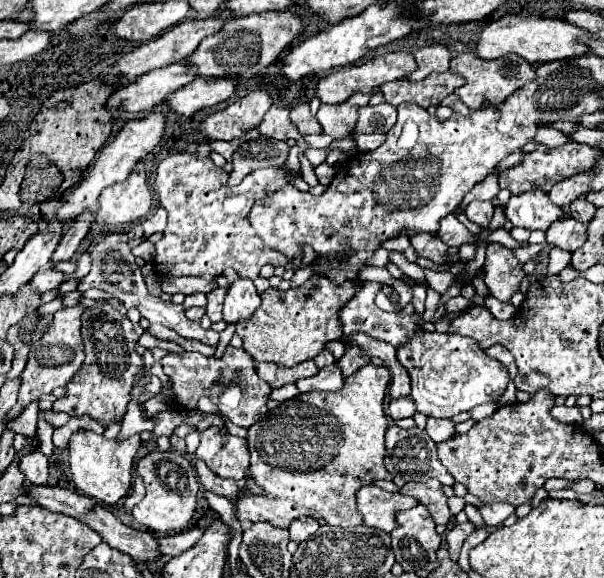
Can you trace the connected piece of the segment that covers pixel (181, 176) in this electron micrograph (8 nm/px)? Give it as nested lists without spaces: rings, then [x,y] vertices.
[[[182,152],[182,154],[168,156],[158,164],[156,192],[160,198],[160,206],[168,210],[168,224],[166,224],[164,236],[162,236],[162,240],[156,242],[154,270],[158,274],[162,274],[162,276],[198,276],[204,280],[214,280],[226,268],[234,268],[242,278],[254,280],[264,264],[272,264],[272,266],[288,264],[288,258],[282,252],[266,248],[264,242],[256,236],[256,232],[252,232],[252,226],[248,222],[248,212],[256,204],[256,200],[264,200],[264,198],[272,196],[274,192],[278,192],[286,184],[290,184],[294,180],[294,176],[284,166],[280,166],[280,168],[256,170],[256,172],[248,174],[242,180],[242,184],[236,188],[230,188],[226,184],[226,178],[228,178],[228,174],[222,168],[218,168],[208,156],[198,158],[194,154]]]

